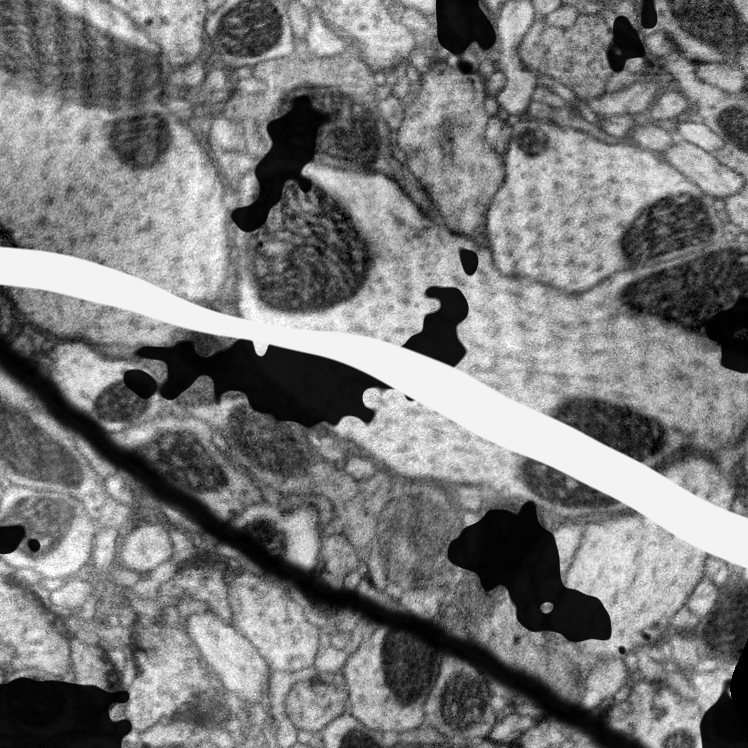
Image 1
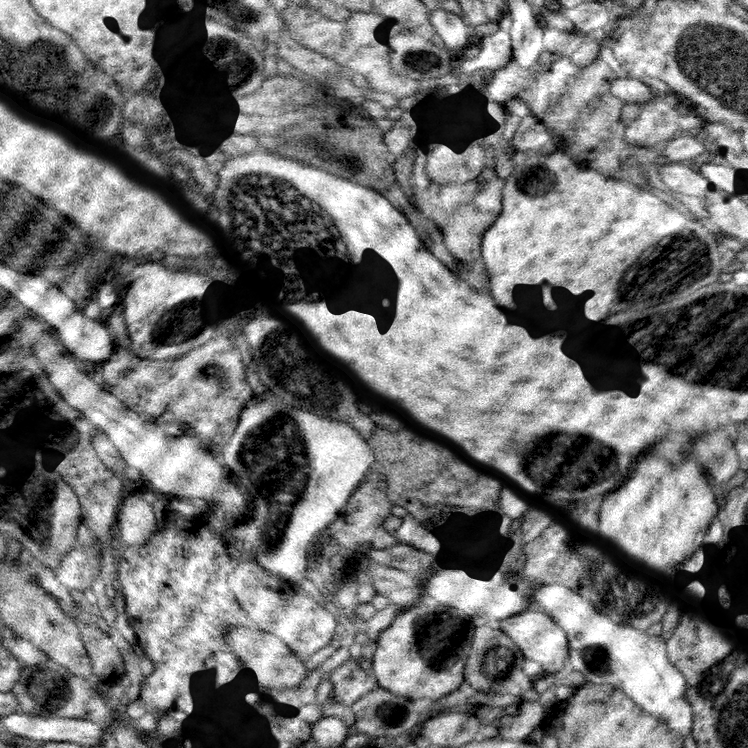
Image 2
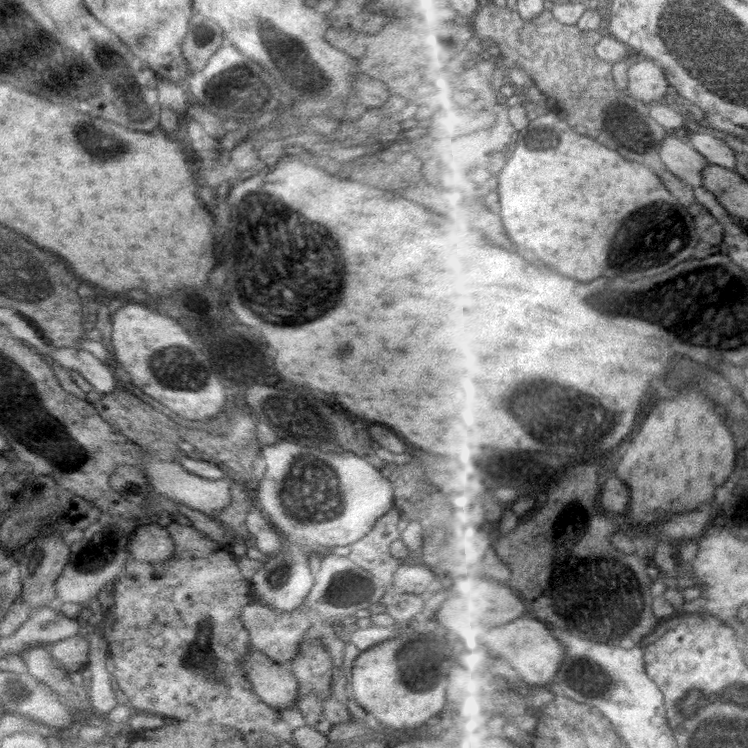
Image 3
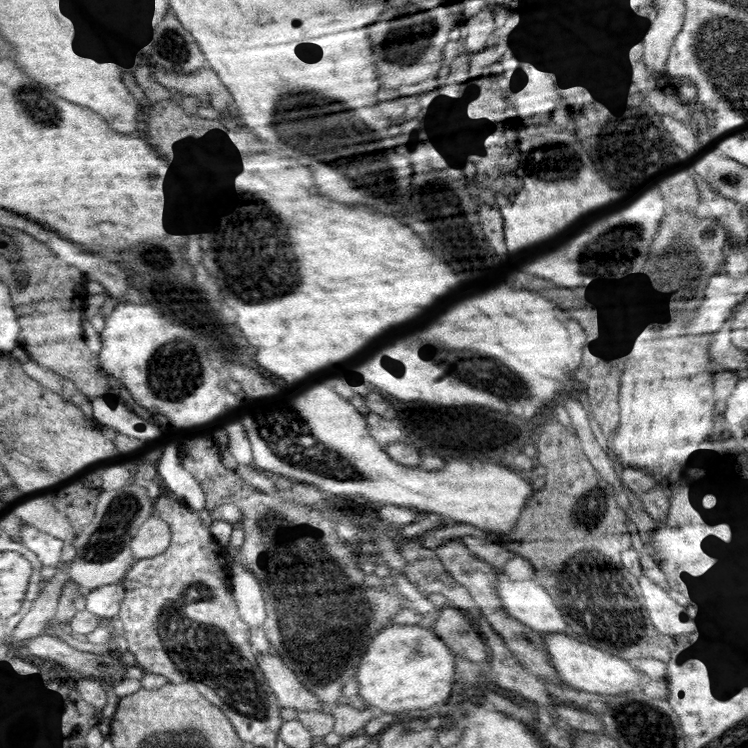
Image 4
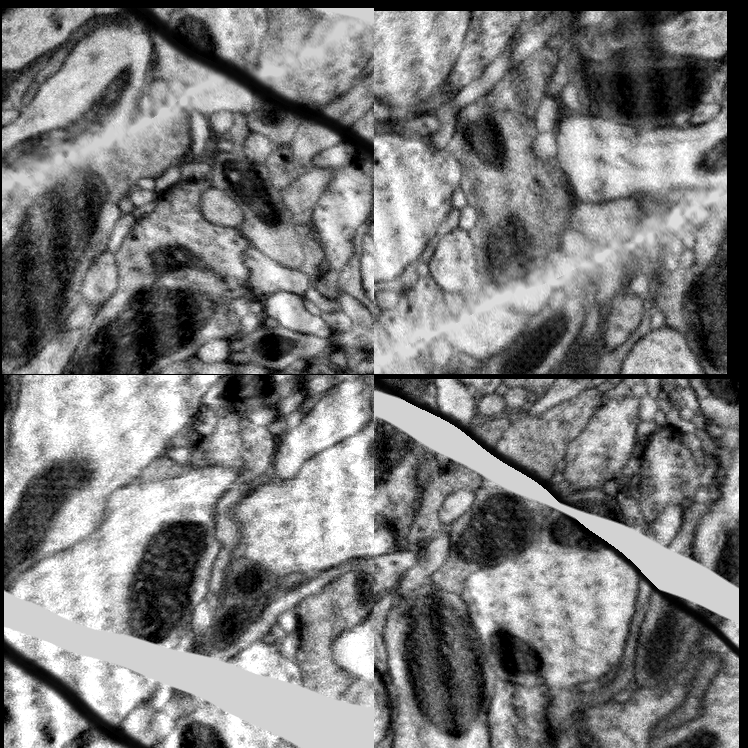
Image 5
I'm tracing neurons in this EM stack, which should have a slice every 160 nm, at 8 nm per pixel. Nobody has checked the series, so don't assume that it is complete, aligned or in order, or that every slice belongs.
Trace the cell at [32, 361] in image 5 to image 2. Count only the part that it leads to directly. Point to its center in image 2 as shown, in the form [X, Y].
[270, 659]

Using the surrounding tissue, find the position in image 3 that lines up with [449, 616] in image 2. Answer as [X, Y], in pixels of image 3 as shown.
[428, 636]

